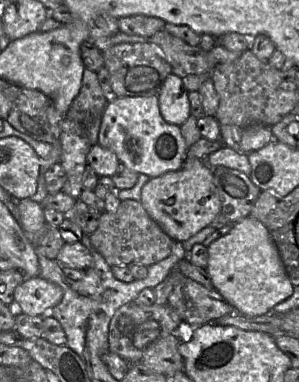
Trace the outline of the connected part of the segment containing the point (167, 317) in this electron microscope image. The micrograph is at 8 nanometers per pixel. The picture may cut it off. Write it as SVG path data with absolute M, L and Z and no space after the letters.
M130 302L121 306L109 324L109 351L117 354L129 364L140 363L147 350L160 339L173 335L183 319L168 304L139 306Z

